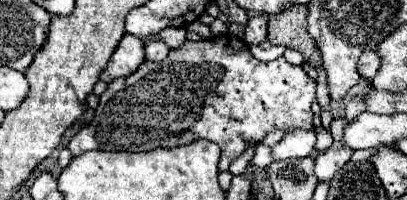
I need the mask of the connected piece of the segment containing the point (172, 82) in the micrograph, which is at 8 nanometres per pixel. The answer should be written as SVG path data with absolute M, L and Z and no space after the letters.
M223 34L209 40L185 42L181 48L171 50L165 60L143 62L129 78L113 80L99 96L99 106L93 114L93 120L71 138L69 150L73 156L87 150L145 152L159 146L175 148L197 138L207 138L219 144L219 172L225 172L251 142L263 140L263 136L273 128L311 130L311 104L317 102L315 88L315 80L309 78L301 66L291 66L283 56L273 62L257 60L249 52L249 46L237 36L233 38L231 34Z

